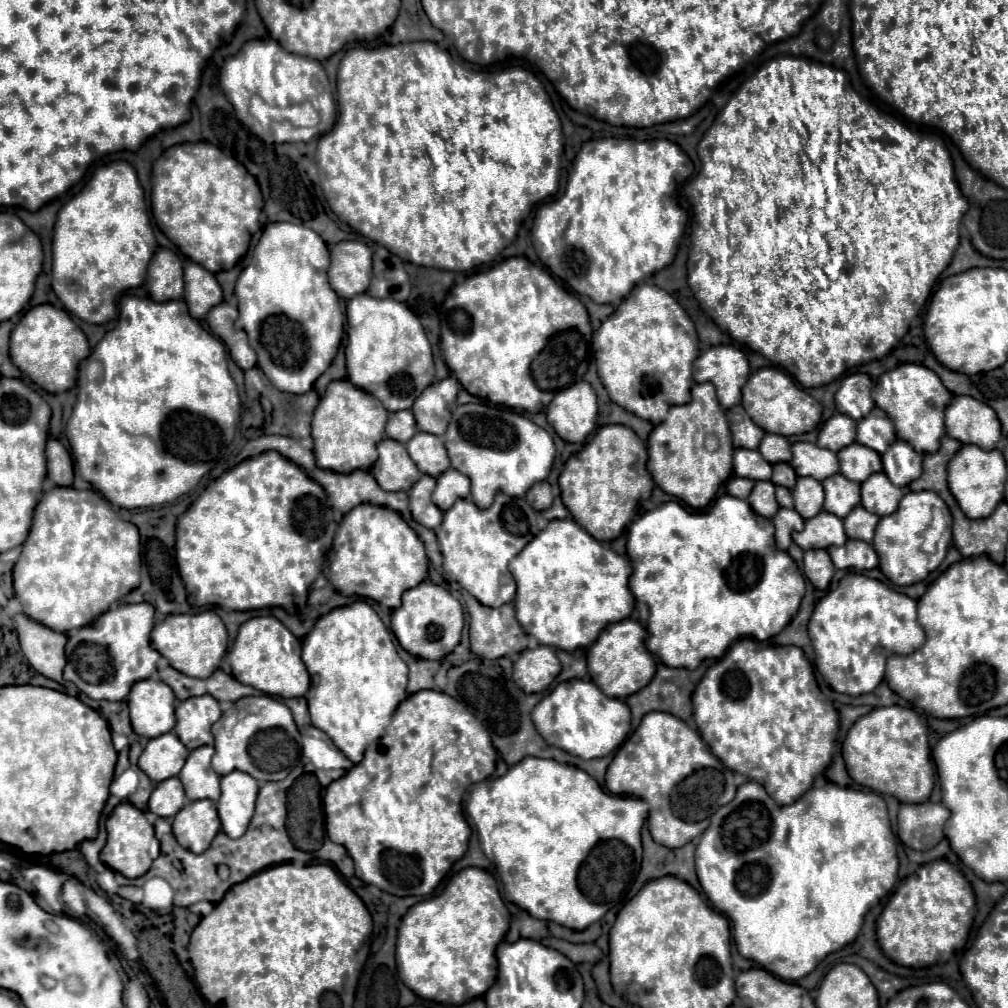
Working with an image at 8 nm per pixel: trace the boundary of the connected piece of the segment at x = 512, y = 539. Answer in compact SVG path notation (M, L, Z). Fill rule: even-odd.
M505 494L495 496L491 508L477 508L471 498L457 500L443 516L443 524L435 530L443 552L443 570L449 580L473 594L481 604L497 608L515 598L515 580L510 572L511 560L539 532L537 512L523 500Z

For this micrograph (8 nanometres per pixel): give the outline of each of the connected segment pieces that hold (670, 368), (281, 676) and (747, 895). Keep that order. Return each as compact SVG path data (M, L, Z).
M649 284L635 286L631 294L619 304L615 314L611 314L594 333L592 350L594 360L597 360L597 374L609 392L609 398L627 412L649 420L651 424L661 424L671 406L691 402L691 374L693 362L699 356L699 340L691 318L669 292Z
M257 616L241 624L237 638L227 654L231 674L247 686L269 696L295 698L309 690L309 672L301 660L301 642L273 616Z
M749 780L737 788L737 796L733 798L731 804L725 804L723 808L719 808L719 812L715 812L715 816L711 816L711 824L703 832L701 842L697 844L697 850L695 850L695 868L697 868L697 878L701 882L701 888L707 894L709 902L731 920L733 938L735 938L739 954L743 958L757 962L761 968L765 968L767 972L771 972L773 976L777 976L779 980L785 980L785 982L793 982L793 980L807 976L809 972L815 970L815 966L825 956L841 950L843 946L847 946L849 942L853 942L857 938L857 934L863 926L865 914L893 888L893 884L897 880L897 866L899 866L897 842L895 842L895 834L891 832L891 826L889 826L885 800L877 792L843 788L833 782L827 782L821 788L811 788L807 792L807 796L803 794L795 804L781 806L765 792L765 788L759 782Z

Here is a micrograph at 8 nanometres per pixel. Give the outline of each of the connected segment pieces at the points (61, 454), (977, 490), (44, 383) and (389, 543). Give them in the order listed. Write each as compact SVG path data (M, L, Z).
M49 438L47 442L47 470L49 478L57 486L71 486L73 484L73 460L67 448L55 440Z
M963 446L959 456L951 460L949 468L949 484L951 494L957 498L965 516L971 518L987 518L997 504L1003 500L1003 486L1005 486L1005 460L999 450L981 450L979 446Z
M39 304L25 312L21 322L11 332L11 360L29 376L37 386L47 392L71 390L77 382L77 368L83 358L89 356L89 342L83 330L71 320L71 316L51 304Z
M359 504L345 514L325 558L323 574L345 596L371 598L391 610L401 606L401 594L427 578L427 554L419 536L391 508Z

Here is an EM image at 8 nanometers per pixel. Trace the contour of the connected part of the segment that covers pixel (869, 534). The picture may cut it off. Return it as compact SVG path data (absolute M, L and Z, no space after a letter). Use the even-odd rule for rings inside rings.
M857 506L851 510L851 514L847 518L843 518L843 524L845 524L847 538L871 542L875 528L879 524L879 516L867 512L863 506Z

